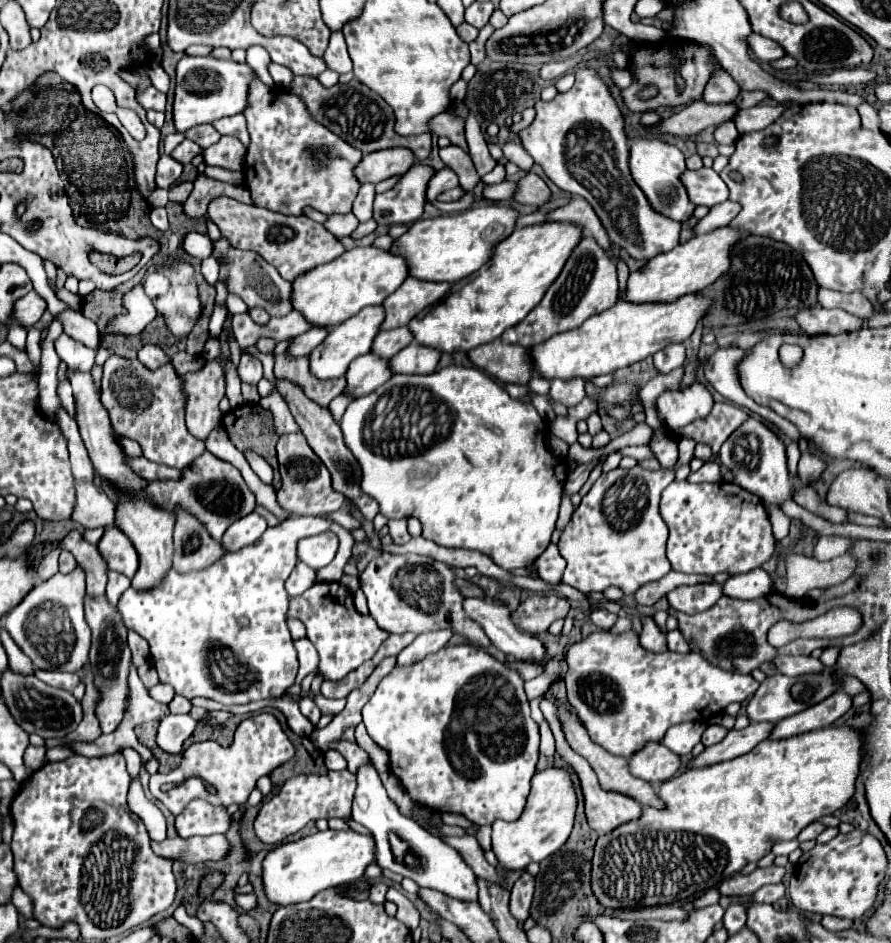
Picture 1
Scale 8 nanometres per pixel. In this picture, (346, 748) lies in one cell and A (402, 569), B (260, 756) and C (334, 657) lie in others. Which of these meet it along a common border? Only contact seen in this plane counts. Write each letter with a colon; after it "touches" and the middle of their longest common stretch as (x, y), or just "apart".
A: apart
B: apart
C: apart

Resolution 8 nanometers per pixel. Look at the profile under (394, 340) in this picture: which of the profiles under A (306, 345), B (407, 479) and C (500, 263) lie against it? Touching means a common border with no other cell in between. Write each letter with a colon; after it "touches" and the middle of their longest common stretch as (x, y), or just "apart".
A: apart
B: apart
C: touches (411, 332)

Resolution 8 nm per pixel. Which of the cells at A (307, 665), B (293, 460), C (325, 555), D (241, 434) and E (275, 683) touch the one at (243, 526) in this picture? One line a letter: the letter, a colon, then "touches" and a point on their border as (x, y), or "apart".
A: apart
B: apart
C: apart
D: apart
E: touches (249, 544)

